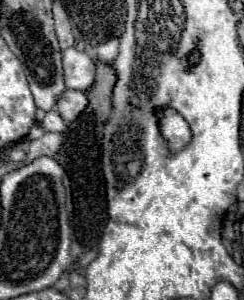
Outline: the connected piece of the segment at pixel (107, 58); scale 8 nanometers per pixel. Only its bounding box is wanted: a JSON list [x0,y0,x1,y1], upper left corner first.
[97,38,119,64]

